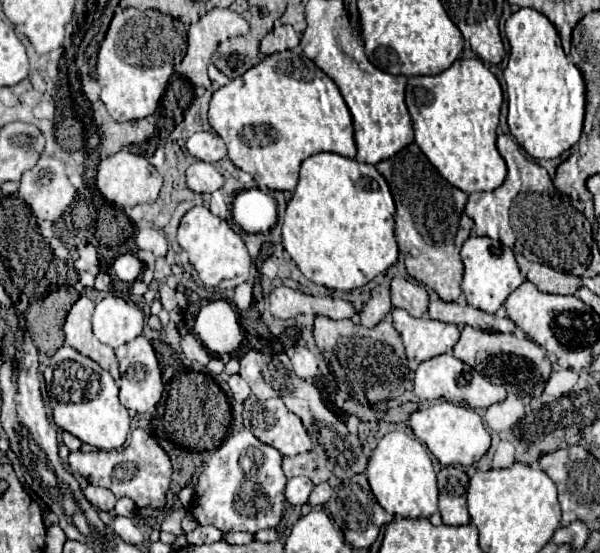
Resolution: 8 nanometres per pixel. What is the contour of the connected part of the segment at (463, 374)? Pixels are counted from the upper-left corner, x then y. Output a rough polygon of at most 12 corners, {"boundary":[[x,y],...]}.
{"boundary":[[452,354],[414,372],[420,400],[450,400],[474,410],[506,398]]}

